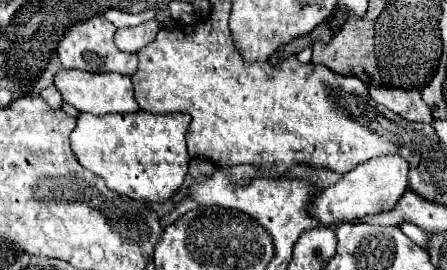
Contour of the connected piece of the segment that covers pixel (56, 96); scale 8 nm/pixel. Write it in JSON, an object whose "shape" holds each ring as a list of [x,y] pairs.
{"shape":[[[54,86],[44,88],[44,90],[40,92],[40,96],[42,96],[52,108],[60,108],[60,104],[62,104],[62,96],[60,96],[60,92],[58,92]]]}

